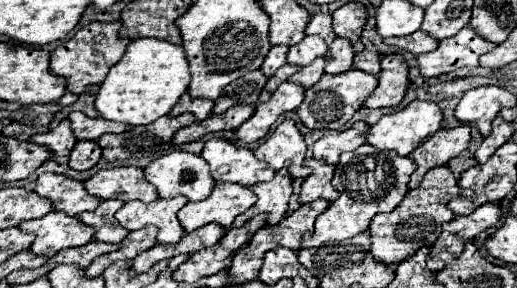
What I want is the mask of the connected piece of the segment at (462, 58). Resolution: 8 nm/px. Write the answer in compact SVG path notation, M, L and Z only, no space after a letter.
M466 26L456 36L440 40L434 52L418 58L420 74L424 78L432 78L464 66L478 66L478 58L492 48L496 48L496 44L480 38L470 26Z

